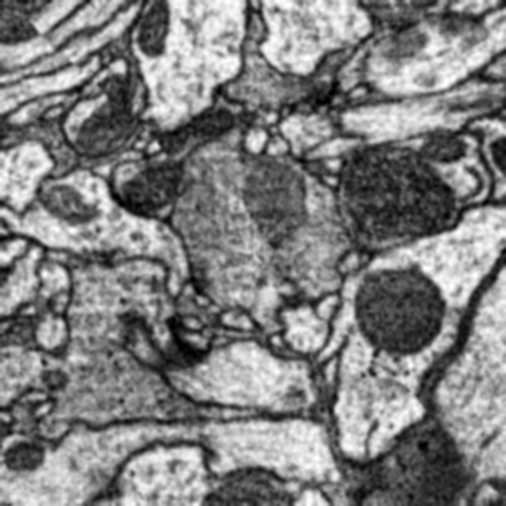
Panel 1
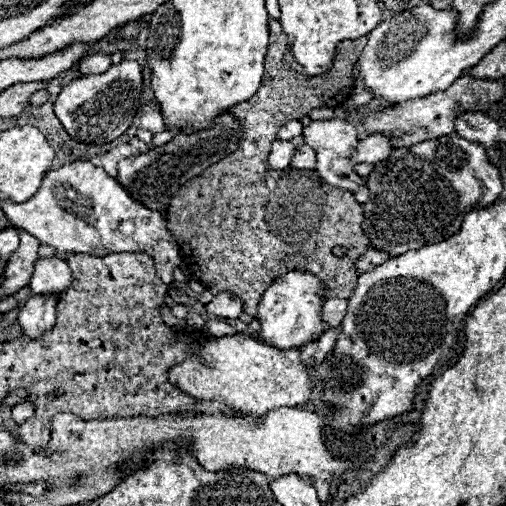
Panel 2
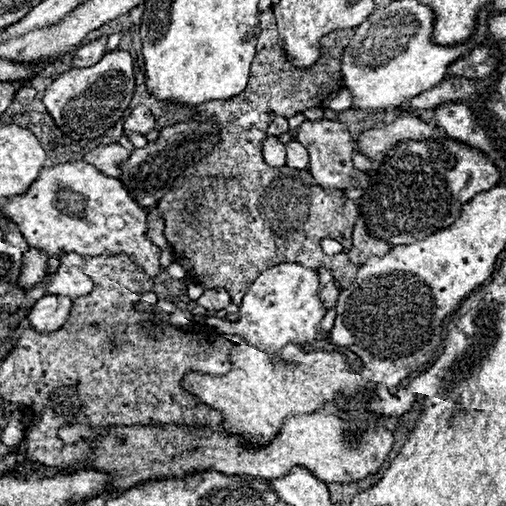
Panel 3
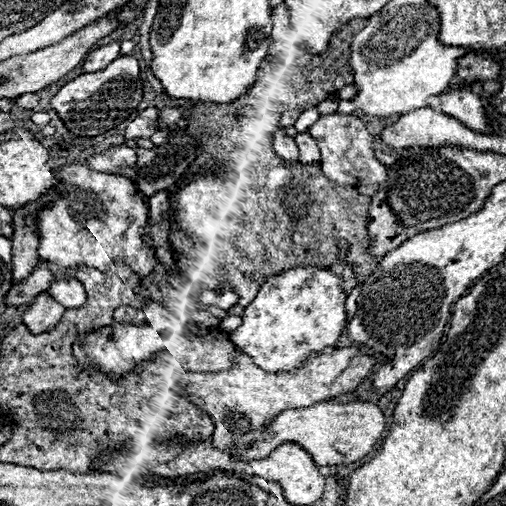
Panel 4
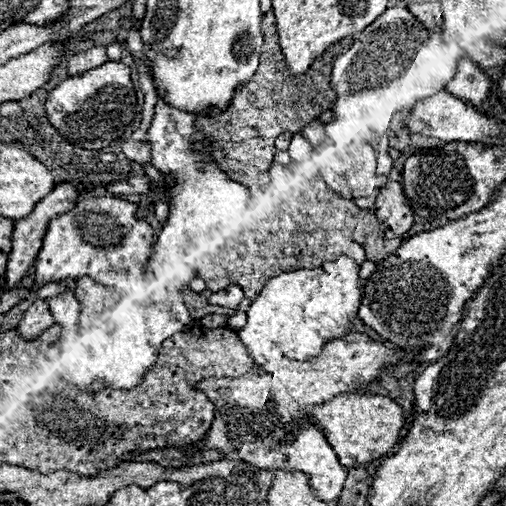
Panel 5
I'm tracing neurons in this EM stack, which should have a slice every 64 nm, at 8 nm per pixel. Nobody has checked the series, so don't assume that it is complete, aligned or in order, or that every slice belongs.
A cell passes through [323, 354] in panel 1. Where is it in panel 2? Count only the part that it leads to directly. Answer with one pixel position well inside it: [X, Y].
[335, 310]

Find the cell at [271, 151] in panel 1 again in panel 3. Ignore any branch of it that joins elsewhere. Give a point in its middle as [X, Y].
[298, 157]

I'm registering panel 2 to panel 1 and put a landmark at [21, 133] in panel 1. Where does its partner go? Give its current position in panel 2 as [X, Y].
[13, 118]

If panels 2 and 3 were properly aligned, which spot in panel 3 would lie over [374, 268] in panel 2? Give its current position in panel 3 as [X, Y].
[364, 265]

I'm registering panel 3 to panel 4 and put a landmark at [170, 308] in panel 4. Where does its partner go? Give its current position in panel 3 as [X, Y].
[173, 298]

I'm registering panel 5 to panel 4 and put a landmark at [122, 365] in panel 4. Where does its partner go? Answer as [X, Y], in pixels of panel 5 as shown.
[126, 357]

